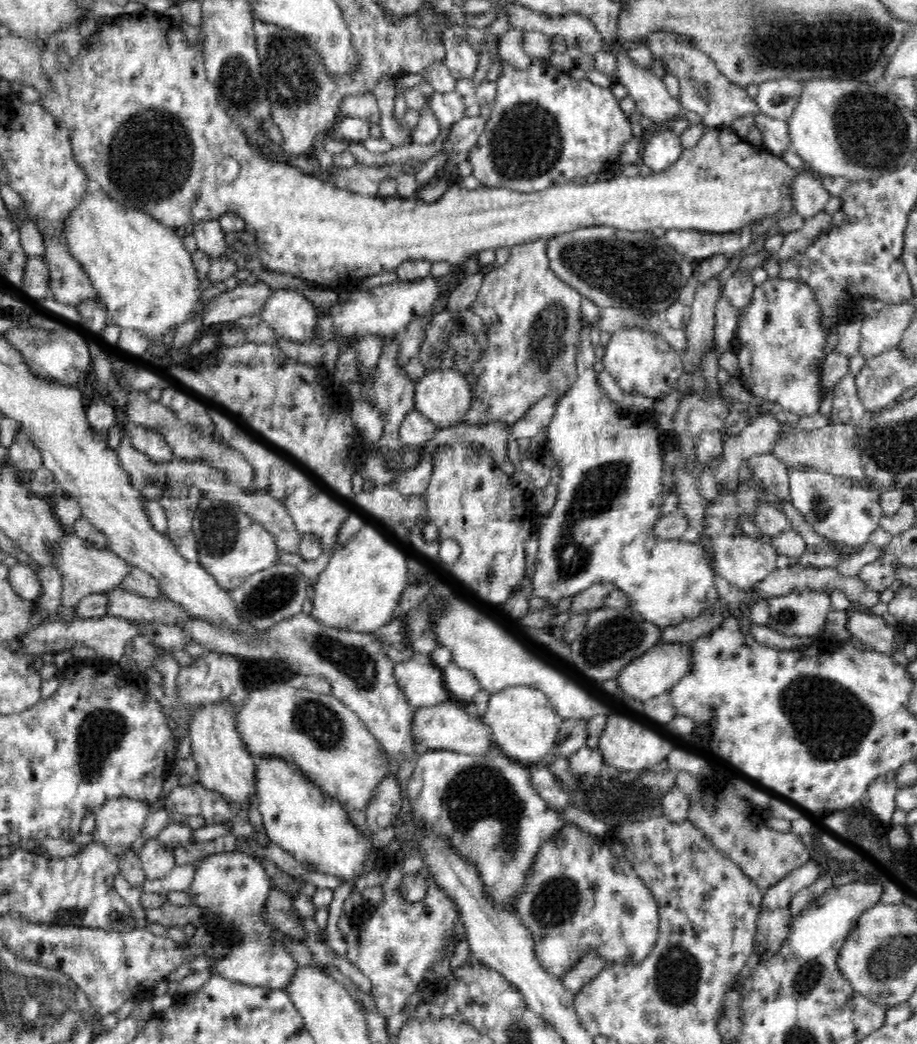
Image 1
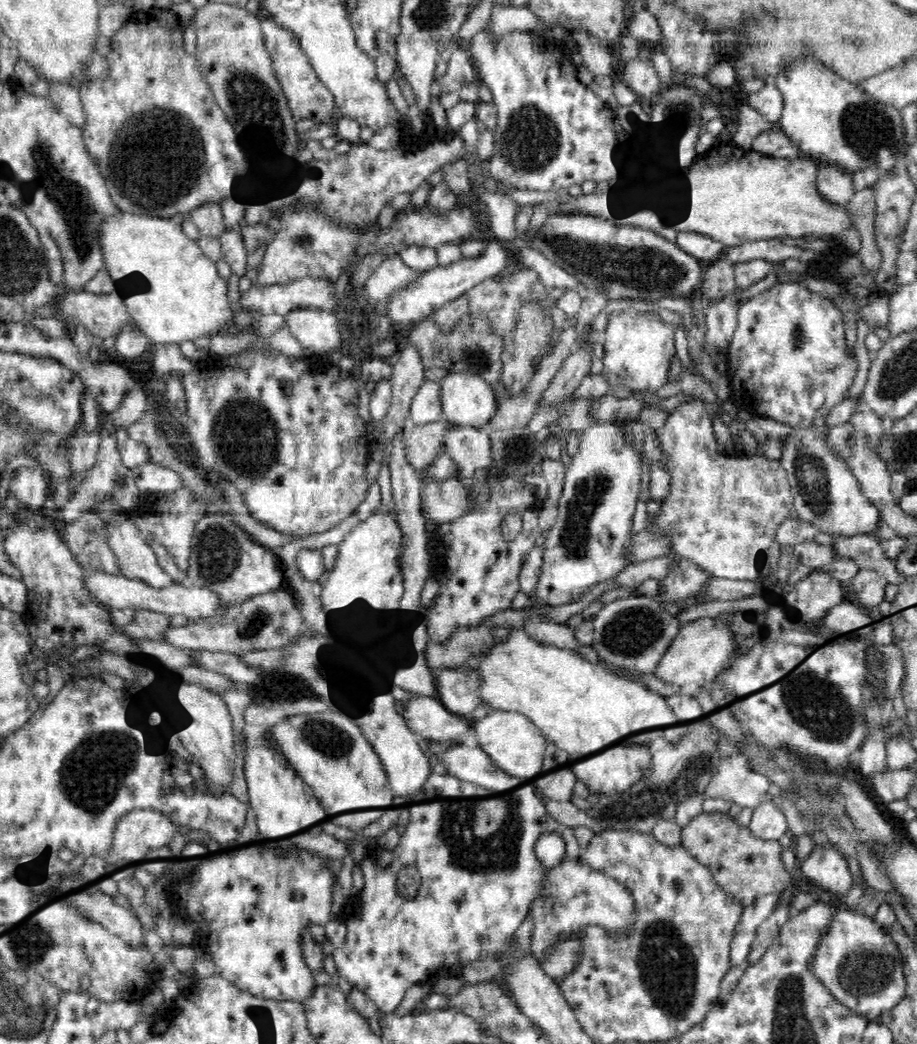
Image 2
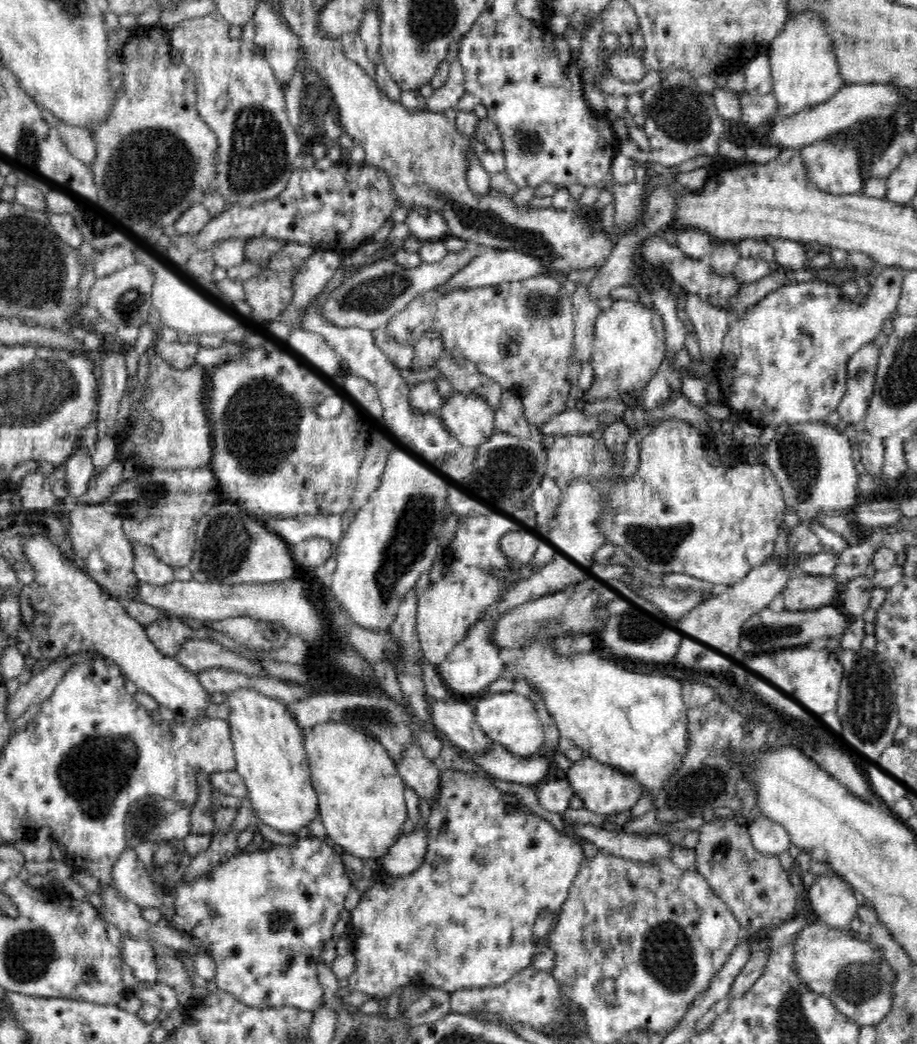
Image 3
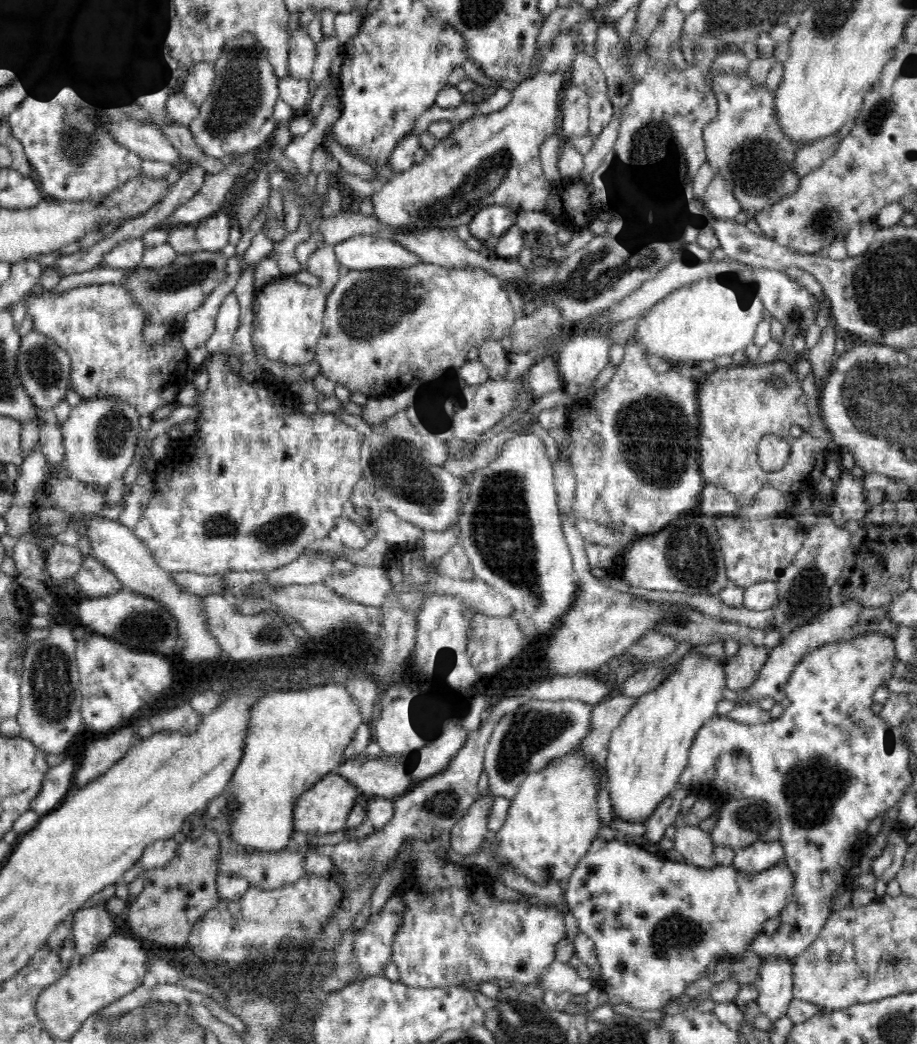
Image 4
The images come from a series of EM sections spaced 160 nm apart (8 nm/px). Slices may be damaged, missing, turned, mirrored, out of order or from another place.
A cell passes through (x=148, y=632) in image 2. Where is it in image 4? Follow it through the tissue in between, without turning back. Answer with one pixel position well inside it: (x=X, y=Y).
(x=740, y=672)

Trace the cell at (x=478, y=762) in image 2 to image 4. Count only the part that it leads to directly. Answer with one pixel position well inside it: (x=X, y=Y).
(x=385, y=778)

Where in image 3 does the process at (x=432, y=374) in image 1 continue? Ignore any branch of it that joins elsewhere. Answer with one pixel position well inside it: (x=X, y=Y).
(x=470, y=420)

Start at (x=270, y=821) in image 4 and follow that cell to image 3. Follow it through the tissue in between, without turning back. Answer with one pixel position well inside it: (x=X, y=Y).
(x=638, y=723)

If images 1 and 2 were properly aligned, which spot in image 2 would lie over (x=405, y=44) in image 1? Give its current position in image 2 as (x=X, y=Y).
(x=406, y=43)

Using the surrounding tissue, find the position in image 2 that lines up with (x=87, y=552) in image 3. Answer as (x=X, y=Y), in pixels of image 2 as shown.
(x=84, y=562)

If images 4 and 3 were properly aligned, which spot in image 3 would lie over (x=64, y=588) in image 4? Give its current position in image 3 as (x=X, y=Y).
(x=846, y=597)

